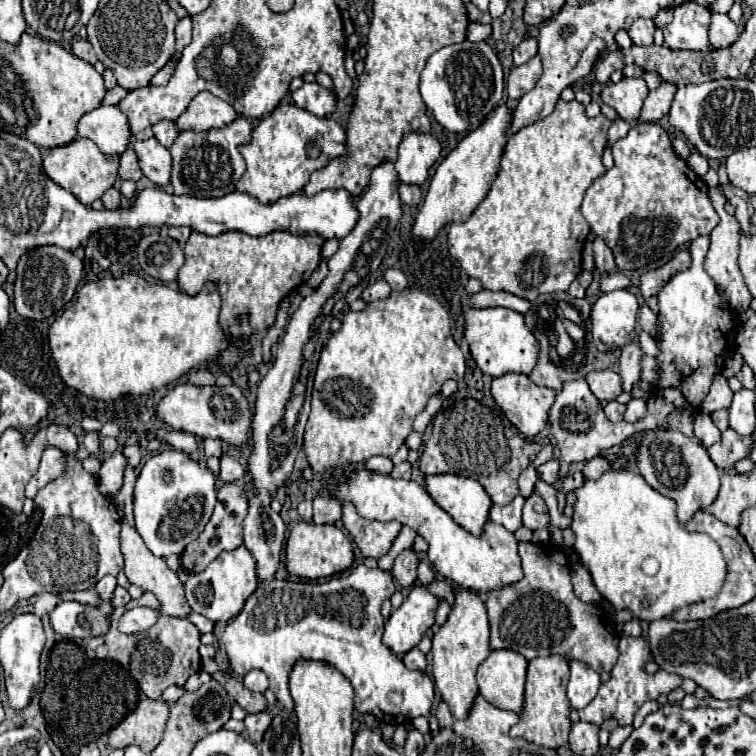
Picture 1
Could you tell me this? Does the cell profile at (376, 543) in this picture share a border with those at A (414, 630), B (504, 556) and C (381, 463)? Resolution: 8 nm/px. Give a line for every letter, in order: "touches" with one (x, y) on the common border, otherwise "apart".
A: apart
B: touches (370, 518)
C: apart

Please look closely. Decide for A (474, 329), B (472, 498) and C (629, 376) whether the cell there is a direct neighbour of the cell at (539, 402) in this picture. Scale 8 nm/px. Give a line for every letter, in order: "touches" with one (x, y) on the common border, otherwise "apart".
A: touches (509, 372)
B: apart
C: apart

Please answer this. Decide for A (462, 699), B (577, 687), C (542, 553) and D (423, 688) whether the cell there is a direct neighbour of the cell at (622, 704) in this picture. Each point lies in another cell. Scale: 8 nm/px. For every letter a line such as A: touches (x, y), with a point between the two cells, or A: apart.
A: apart
B: touches (594, 696)
C: touches (617, 654)
D: apart

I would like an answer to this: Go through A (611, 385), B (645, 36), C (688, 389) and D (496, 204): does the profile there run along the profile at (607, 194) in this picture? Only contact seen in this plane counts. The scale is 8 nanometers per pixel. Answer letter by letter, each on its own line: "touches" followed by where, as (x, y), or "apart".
A: apart
B: apart
C: touches (697, 237)
D: touches (584, 196)

